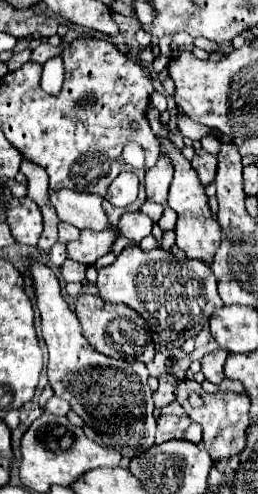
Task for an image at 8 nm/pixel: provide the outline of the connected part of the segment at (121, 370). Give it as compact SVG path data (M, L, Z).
M32 263L32 287L36 305L42 315L42 335L48 347L48 381L54 395L68 401L72 409L86 421L86 435L102 447L118 449L124 457L132 459L154 445L156 419L152 415L154 401L148 387L148 369L140 361L112 359L98 353L82 335L80 321L60 293L60 283L48 265Z

